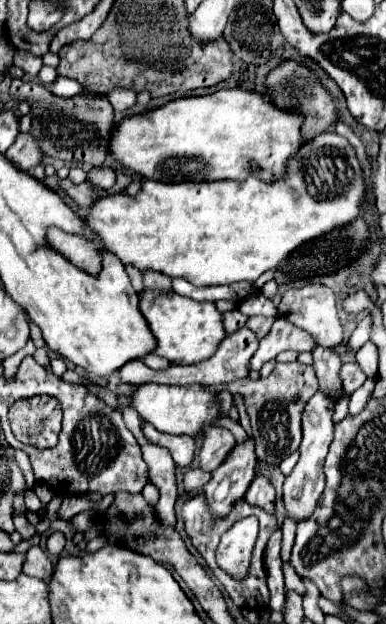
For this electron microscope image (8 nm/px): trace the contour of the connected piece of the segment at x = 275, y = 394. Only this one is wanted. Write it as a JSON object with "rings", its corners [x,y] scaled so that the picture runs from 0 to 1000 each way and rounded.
{"rings":[[[762,579],[762,582],[715,582],[710,595],[694,604],[674,604],[668,611],[653,611],[637,604],[591,617],[539,620],[539,623],[565,630],[575,623],[591,623],[601,633],[622,630],[632,636],[632,649],[648,668],[653,697],[663,710],[663,729],[674,739],[715,748],[725,745],[731,736],[741,736],[777,716],[777,707],[782,707],[777,665],[793,643],[824,627],[824,607],[813,601],[813,588]]]}

